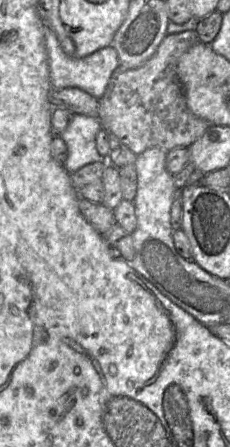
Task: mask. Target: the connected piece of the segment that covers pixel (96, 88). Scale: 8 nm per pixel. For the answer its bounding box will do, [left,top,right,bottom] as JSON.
[44,17,120,99]

